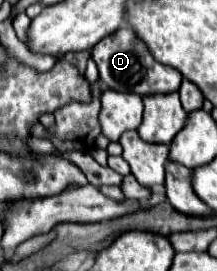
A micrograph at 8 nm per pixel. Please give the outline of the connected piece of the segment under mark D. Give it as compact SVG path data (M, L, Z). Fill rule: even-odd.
M121 27L119 31L101 39L93 47L91 57L93 57L93 61L99 69L99 79L105 83L105 87L115 89L115 91L131 91L131 93L145 97L145 95L151 95L151 93L177 91L181 81L183 81L181 71L155 61L151 51L147 49L147 45L135 35L135 31L131 27Z

